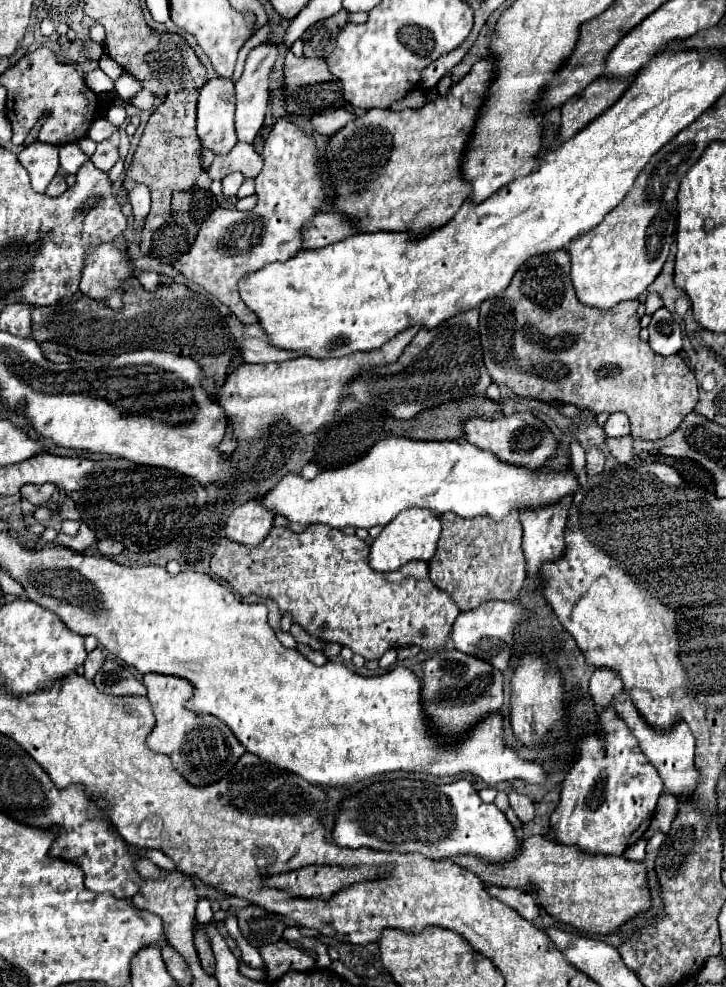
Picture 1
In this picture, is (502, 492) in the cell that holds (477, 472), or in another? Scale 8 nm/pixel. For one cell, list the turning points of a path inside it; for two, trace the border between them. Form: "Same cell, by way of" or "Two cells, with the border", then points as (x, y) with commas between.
Same cell, by way of (488, 488)

